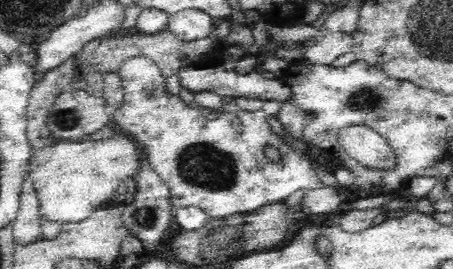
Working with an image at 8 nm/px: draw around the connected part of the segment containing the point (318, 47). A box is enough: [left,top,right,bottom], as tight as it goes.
[303,32,352,65]

